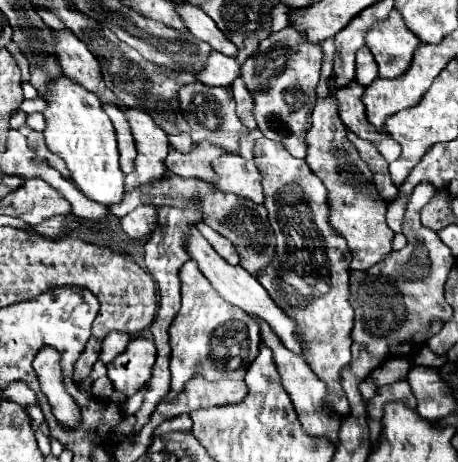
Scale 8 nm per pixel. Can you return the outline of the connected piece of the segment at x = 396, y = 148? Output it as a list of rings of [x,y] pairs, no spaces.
[[[354,79],[354,83],[348,83],[348,87],[342,87],[340,91],[336,91],[336,97],[340,101],[340,119],[360,139],[370,139],[372,143],[380,145],[378,149],[388,161],[398,159],[400,157],[400,145],[394,139],[390,139],[386,133],[378,133],[368,123],[366,113],[364,113],[364,103],[362,103],[362,93],[364,93],[364,85],[356,83],[356,79]]]

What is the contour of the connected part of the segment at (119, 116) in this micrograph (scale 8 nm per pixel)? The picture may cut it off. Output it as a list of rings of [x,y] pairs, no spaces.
[[[106,103],[104,109],[106,109],[106,113],[112,119],[114,129],[116,129],[118,151],[120,151],[120,169],[128,175],[128,173],[132,173],[134,159],[136,159],[136,145],[134,145],[134,139],[132,139],[132,131],[128,127],[128,119],[124,117],[124,113],[116,105]]]

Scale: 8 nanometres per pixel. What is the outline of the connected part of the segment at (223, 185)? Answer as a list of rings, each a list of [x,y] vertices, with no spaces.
[[[224,155],[216,159],[212,165],[220,175],[220,179],[214,183],[216,189],[248,197],[254,203],[264,201],[262,175],[256,169],[254,161],[246,161],[240,155]]]

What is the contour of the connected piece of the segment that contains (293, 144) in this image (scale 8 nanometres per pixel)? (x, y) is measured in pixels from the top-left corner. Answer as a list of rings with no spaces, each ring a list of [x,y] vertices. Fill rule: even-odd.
[[[286,25],[282,31],[268,35],[258,51],[242,65],[242,79],[254,97],[254,117],[264,137],[282,143],[294,157],[306,157],[304,135],[310,127],[310,113],[316,99],[316,85],[322,69],[322,47],[308,43],[304,35]]]

